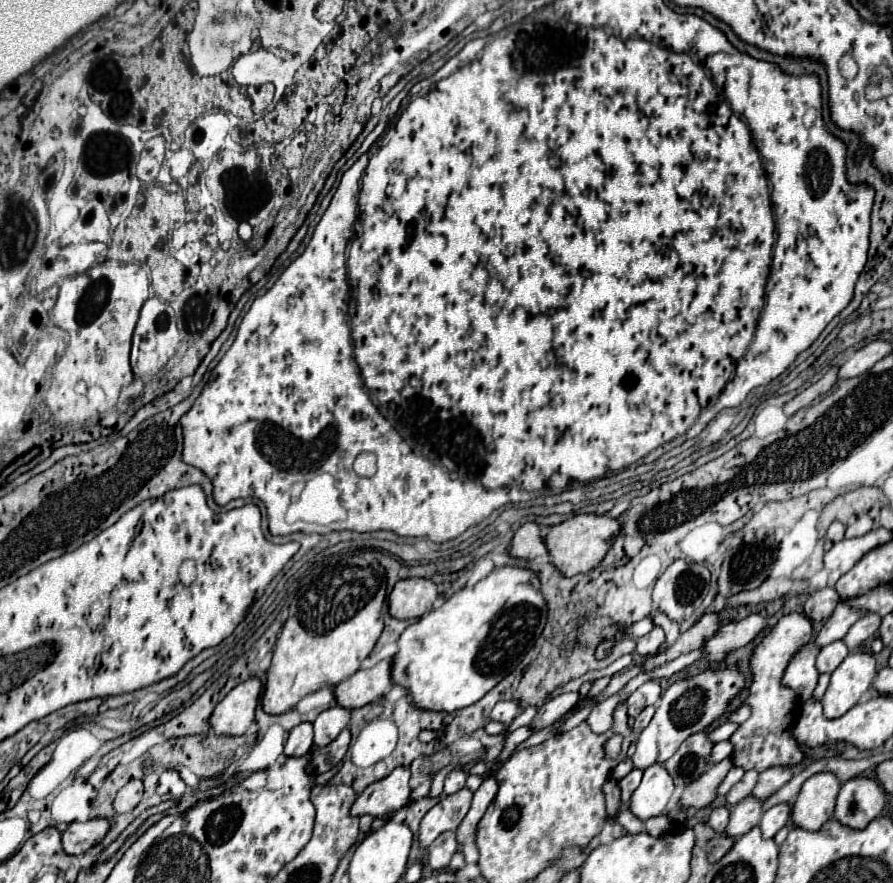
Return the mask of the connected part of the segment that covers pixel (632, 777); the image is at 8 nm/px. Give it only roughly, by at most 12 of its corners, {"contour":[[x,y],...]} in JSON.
{"contour":[[634,768],[618,780],[622,802],[630,800],[642,780],[642,770]]}

